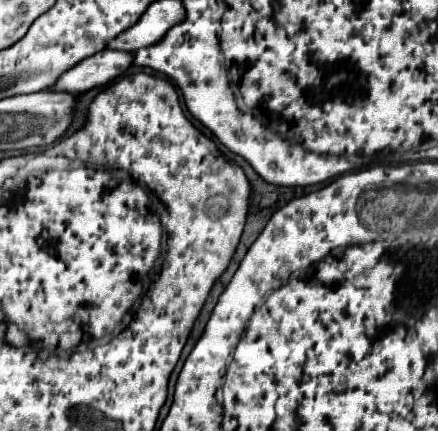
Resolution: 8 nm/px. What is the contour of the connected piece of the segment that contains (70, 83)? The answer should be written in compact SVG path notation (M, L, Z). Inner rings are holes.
M104 49L104 53L96 53L96 57L88 57L88 61L82 61L76 65L76 69L68 69L64 77L60 77L60 83L56 83L54 91L88 91L94 87L102 87L116 77L120 77L128 67L132 65L134 55L128 51L114 51Z

